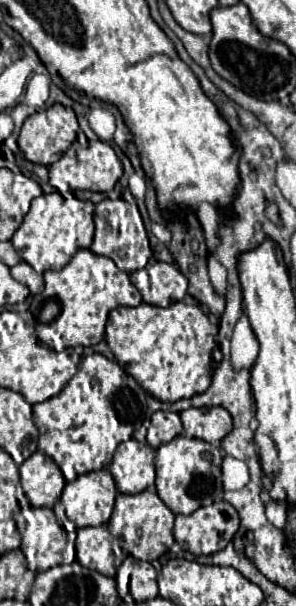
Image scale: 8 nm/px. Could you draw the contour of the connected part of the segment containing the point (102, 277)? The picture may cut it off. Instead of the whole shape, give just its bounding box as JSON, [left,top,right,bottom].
[31,250,141,352]

